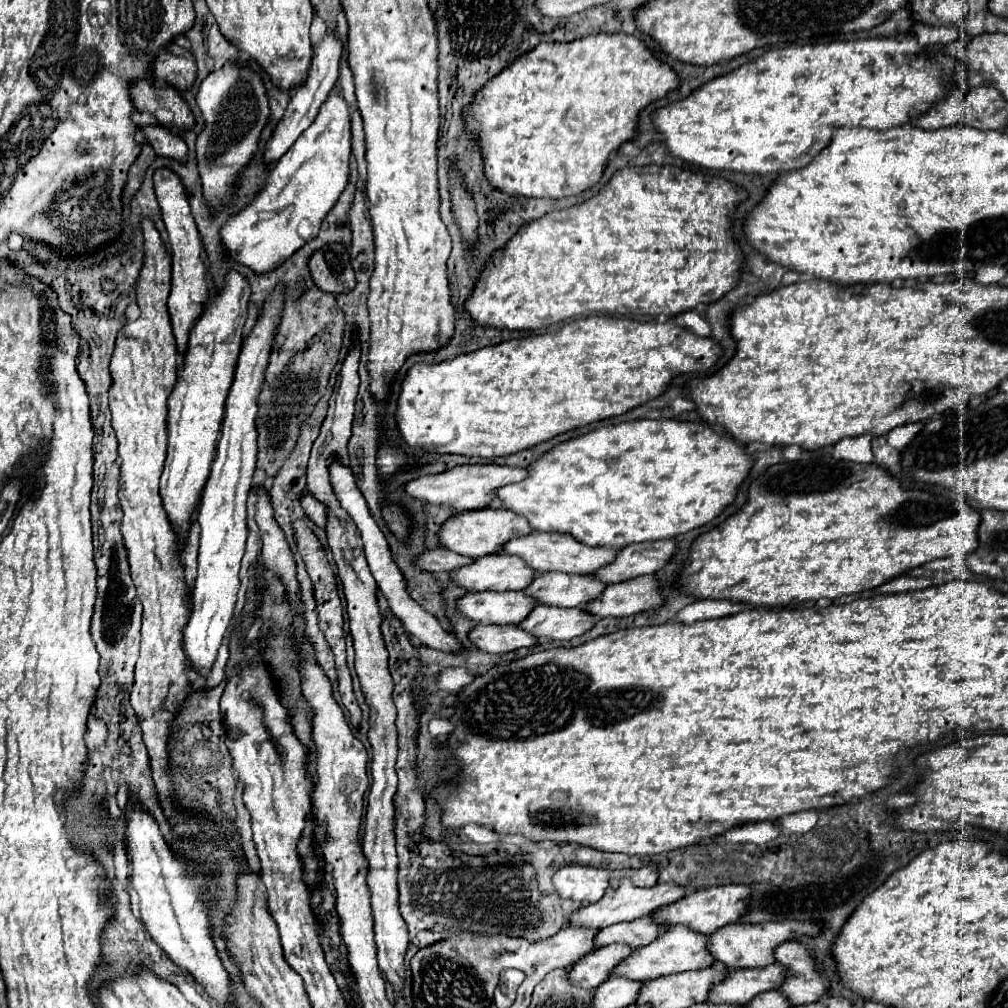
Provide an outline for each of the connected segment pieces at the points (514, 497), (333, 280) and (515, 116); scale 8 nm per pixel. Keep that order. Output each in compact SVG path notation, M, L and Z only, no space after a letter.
M637 419L637 421L627 421L627 423L619 423L619 425L607 425L607 427L599 427L593 429L591 433L579 435L571 441L563 441L559 445L555 445L551 451L545 451L541 457L537 457L529 467L527 467L527 477L519 483L509 483L503 485L495 491L495 497L499 499L503 509L509 509L521 517L525 517L529 521L529 525L533 527L533 531L557 531L557 533L567 533L573 535L575 539L581 539L581 543L589 546L625 547L625 543L641 543L641 541L657 541L657 539L671 539L679 533L687 533L695 527L701 527L705 523L709 523L711 519L715 519L733 499L737 493L737 487L741 485L741 481L747 477L749 469L751 469L753 461L751 457L743 451L743 447L739 447L727 433L719 435L713 429L709 429L703 423L697 421L675 421L675 419Z
M333 243L315 251L309 259L309 271L321 291L347 293L355 287L355 273L349 253L341 243Z
M593 33L593 35L585 35L581 39L573 39L569 43L539 43L535 49L523 53L513 63L509 63L503 71L493 75L477 91L477 95L473 95L473 101L463 109L461 117L465 121L465 133L471 137L471 141L477 145L477 151L481 153L483 173L489 179L493 189L499 189L507 195L559 199L559 197L567 197L567 195L577 195L583 189L595 185L599 181L599 177L603 173L603 167L609 161L609 157L619 149L621 143L625 143L627 139L633 137L633 129L635 129L635 123L637 123L635 121L637 113L645 105L649 105L651 101L657 101L657 99L665 97L671 89L677 89L677 85L679 85L679 79L677 79L675 71L671 71L665 63L655 59L653 53L637 37L625 35L625 33Z

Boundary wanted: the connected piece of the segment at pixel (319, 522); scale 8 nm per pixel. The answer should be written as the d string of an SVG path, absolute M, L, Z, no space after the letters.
M309 491L301 497L301 507L305 511L305 515L321 529L325 529L325 523L327 523L327 507L325 503L321 503L319 499L315 499Z

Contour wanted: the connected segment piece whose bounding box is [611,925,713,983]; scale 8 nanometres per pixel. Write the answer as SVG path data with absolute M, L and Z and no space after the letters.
M673 927L657 935L657 939L645 947L635 949L629 957L625 957L615 969L613 977L627 977L631 981L645 981L645 979L655 979L661 975L671 975L671 973L681 973L689 969L705 969L713 965L713 957L705 949L705 935L691 931L689 927Z

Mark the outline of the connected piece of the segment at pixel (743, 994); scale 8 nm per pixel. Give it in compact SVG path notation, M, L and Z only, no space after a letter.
M777 963L757 969L727 969L723 981L713 983L707 995L709 1003L743 1005L763 991L771 991L785 979L785 969Z

